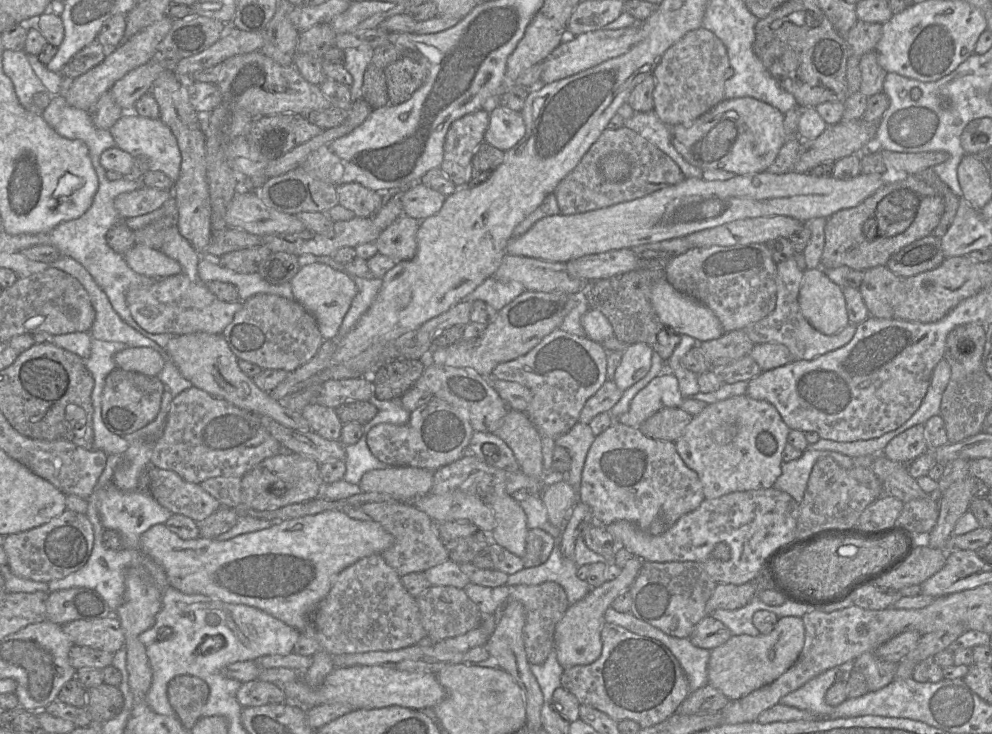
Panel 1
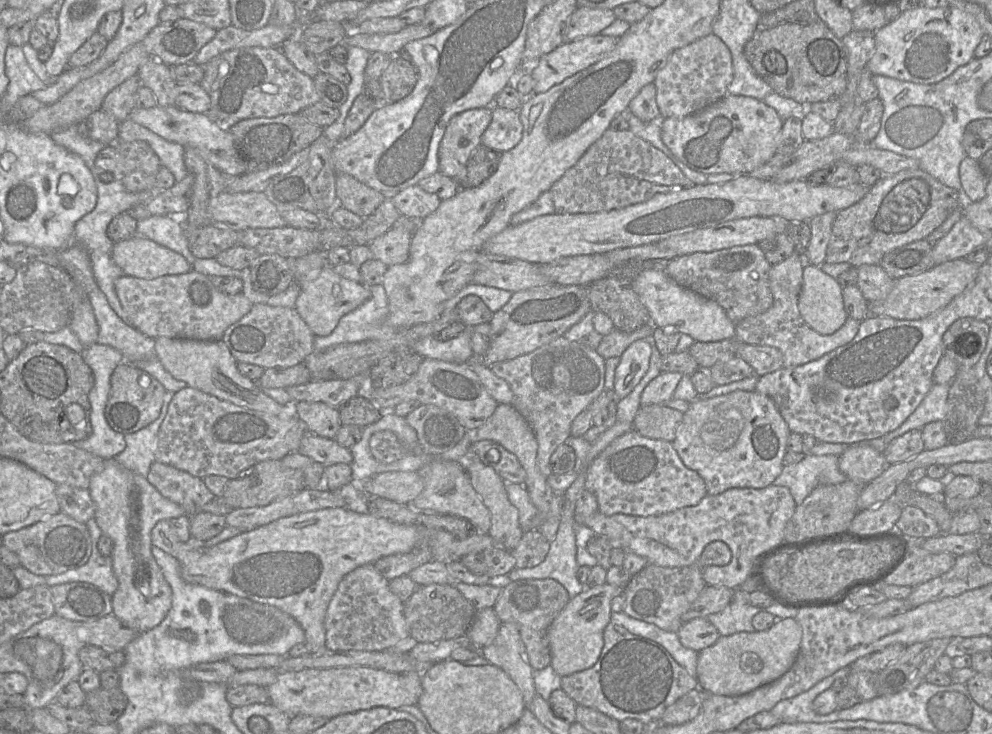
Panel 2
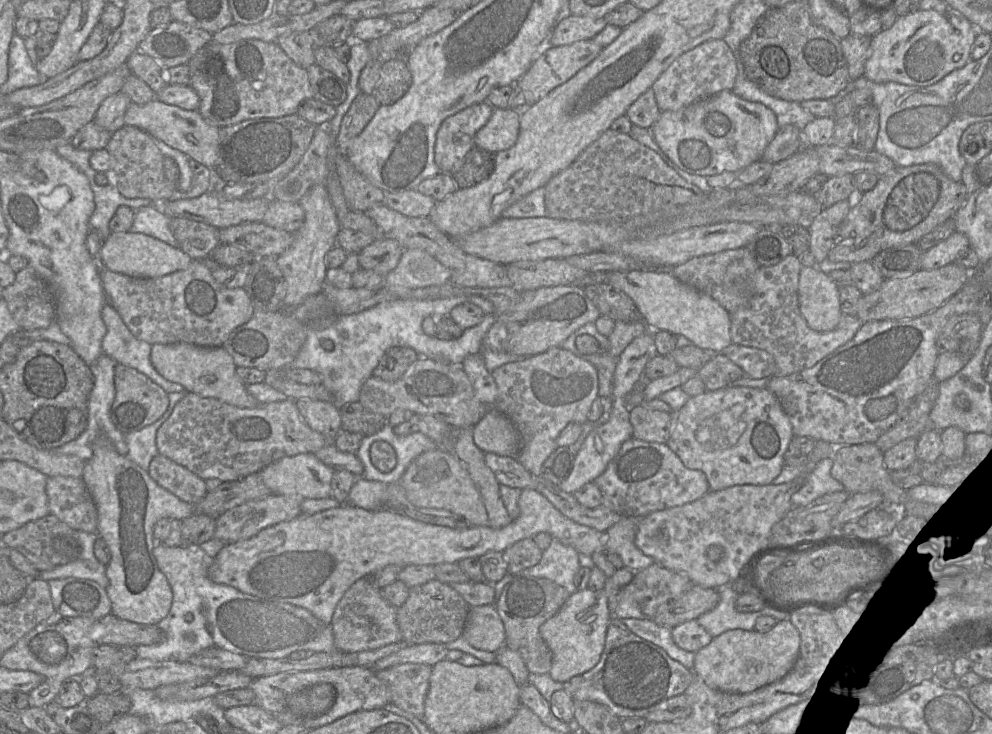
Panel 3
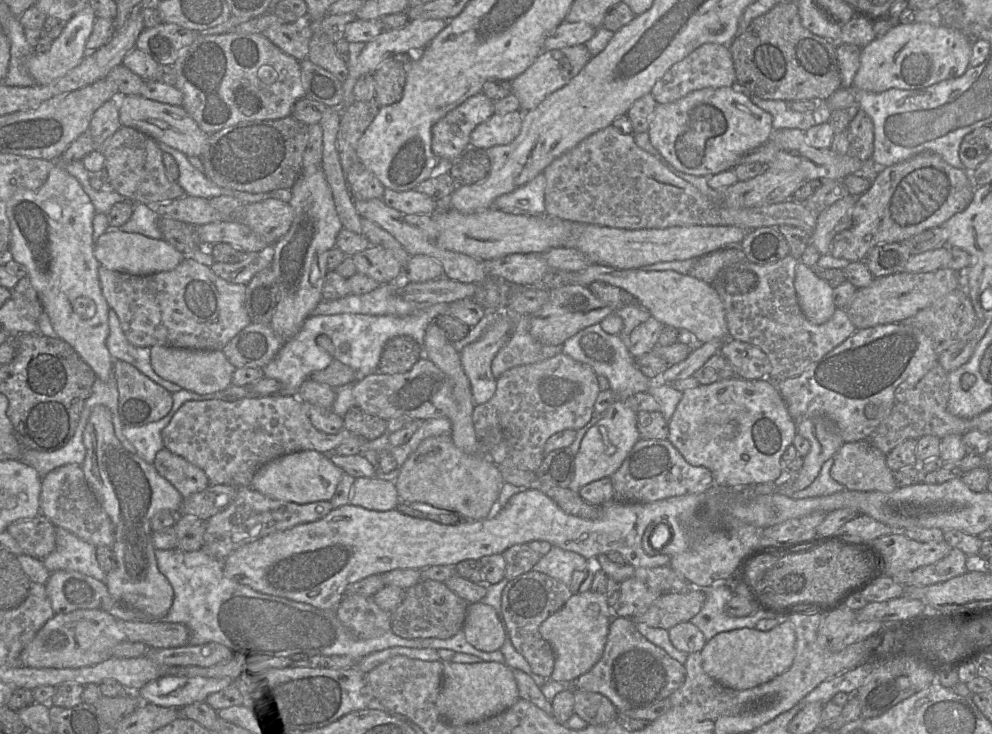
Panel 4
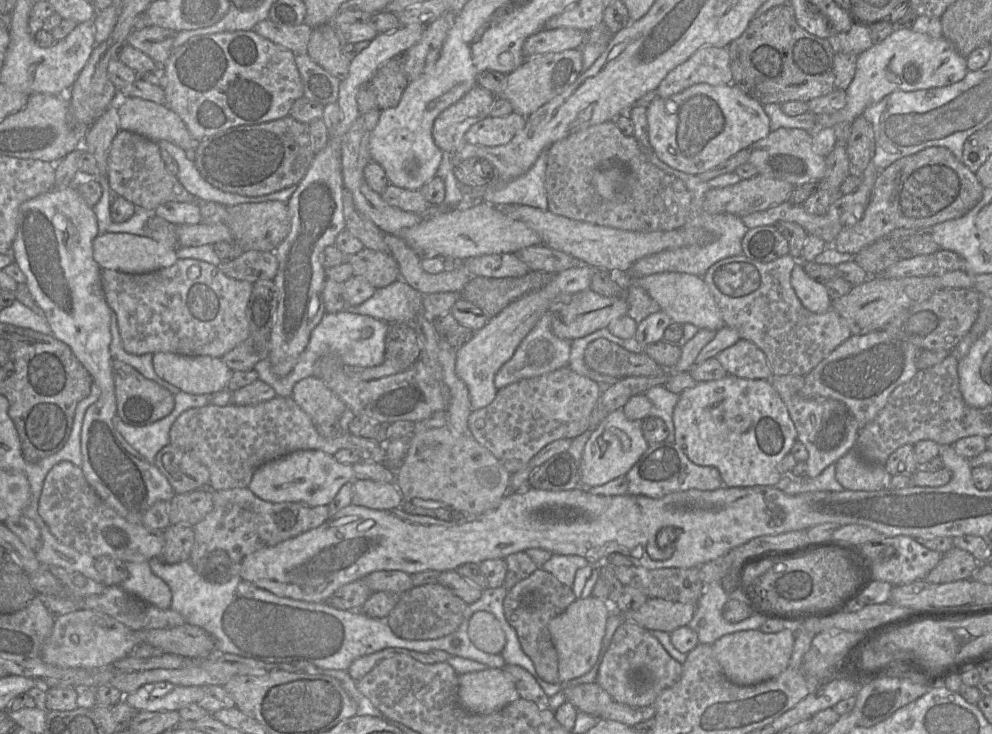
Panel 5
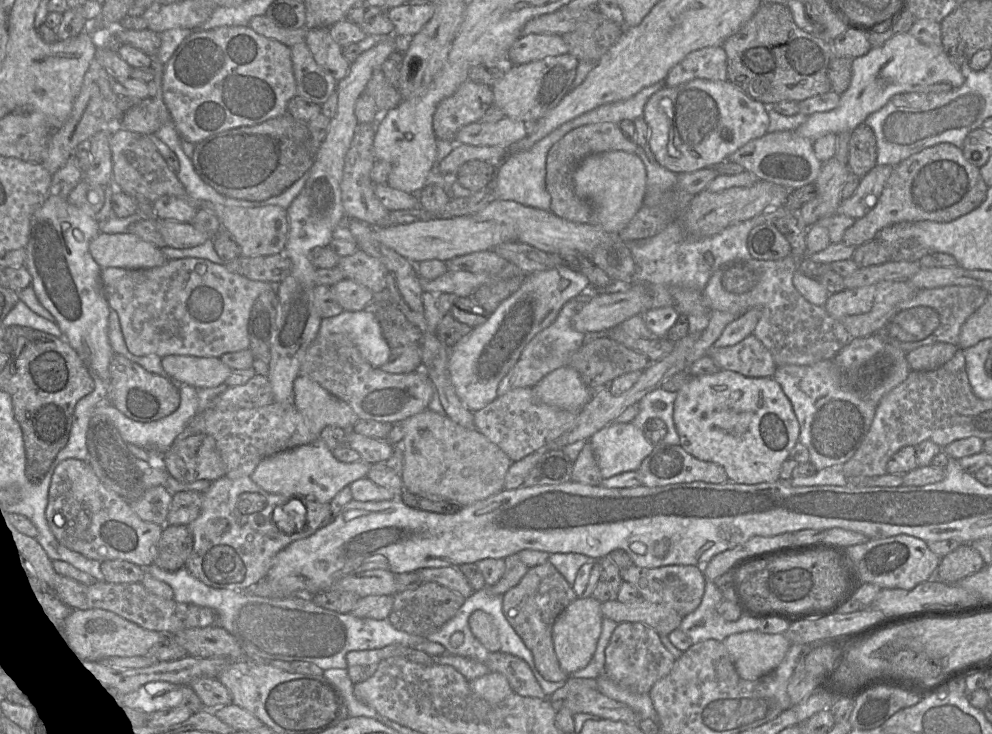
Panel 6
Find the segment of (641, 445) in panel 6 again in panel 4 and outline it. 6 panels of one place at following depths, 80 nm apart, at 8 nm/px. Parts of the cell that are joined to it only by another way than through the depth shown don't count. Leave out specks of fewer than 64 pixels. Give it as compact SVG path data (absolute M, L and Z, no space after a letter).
M616 400L607 410L606 416L599 420L583 437L575 456L575 471L568 488L578 492L583 486L609 478L615 473L633 446L640 439L637 429L637 413L625 400Z

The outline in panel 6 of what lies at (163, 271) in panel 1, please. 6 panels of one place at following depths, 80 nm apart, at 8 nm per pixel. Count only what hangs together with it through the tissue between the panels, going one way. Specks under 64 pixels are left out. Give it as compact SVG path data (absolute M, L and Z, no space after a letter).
M100 232L90 241L89 252L101 269L148 269L168 261L159 248L131 233Z

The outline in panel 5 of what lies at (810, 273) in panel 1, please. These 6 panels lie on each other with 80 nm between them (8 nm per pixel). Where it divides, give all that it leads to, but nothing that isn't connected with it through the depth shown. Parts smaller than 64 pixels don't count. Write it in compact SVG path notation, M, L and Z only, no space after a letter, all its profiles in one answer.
M798 261L791 274L791 285L802 305L816 314L826 313L831 309L832 300L827 293L825 284L810 278Z

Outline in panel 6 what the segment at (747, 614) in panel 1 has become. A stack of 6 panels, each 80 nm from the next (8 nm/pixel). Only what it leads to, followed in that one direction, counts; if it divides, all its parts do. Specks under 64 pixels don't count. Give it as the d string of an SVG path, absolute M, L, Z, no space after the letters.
M706 580L699 607L684 616L678 628L689 637L692 644L708 639L723 642L732 634L758 630L761 620L744 614L737 621L724 620L717 613L717 606L722 600L722 591L713 581Z

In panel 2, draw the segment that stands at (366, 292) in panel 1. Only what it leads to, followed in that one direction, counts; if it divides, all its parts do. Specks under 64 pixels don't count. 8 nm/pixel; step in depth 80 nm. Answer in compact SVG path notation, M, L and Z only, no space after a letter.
M382 284L370 288L370 297L362 305L344 315L328 336L315 336L313 354L343 343L366 340L388 340L399 330L386 322L388 299Z

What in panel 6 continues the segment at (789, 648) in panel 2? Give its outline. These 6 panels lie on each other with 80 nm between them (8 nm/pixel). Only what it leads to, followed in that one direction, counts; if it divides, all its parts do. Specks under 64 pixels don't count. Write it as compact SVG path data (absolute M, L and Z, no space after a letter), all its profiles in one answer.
M758 630L732 634L722 643L737 674L748 681L775 670L791 646L784 634L764 634Z

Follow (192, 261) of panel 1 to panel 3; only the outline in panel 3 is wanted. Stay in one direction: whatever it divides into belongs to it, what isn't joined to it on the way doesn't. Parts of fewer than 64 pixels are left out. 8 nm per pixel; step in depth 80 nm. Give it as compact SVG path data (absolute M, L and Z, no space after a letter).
M151 204L135 211L134 221L128 232L142 233L178 247L170 229L170 221L171 217L162 211L160 204Z

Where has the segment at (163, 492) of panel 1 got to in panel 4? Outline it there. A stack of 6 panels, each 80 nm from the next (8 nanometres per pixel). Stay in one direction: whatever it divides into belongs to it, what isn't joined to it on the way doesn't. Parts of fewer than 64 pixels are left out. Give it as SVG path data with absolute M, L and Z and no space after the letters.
M166 448L157 452L153 465L183 498L209 487L209 479L202 469Z

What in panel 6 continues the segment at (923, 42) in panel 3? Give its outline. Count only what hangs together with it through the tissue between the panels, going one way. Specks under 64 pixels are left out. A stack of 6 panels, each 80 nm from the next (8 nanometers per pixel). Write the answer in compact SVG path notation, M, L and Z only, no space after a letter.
M909 32L895 33L881 47L873 47L865 55L853 59L850 85L841 95L840 103L835 109L807 116L807 120L795 132L812 141L829 133L852 132L857 126L864 123L870 114L881 109L896 94L946 92L958 89L964 82L965 70L961 70L949 59L943 47L926 45Z

